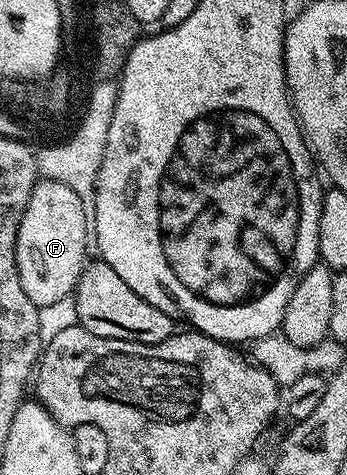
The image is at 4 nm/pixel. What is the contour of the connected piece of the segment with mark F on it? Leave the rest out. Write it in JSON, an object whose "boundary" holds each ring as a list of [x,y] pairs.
{"boundary":[[[41,179],[32,187],[30,202],[22,214],[16,235],[18,278],[22,278],[22,290],[26,290],[26,298],[30,298],[30,302],[34,302],[41,310],[47,310],[51,304],[62,303],[67,296],[69,299],[75,293],[76,283],[84,269],[88,244],[90,248],[90,217],[83,212],[81,199],[62,182]]]}

